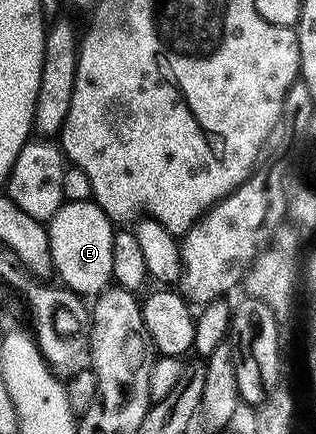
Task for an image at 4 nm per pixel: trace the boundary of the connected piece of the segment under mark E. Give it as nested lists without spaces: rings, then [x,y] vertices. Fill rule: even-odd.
[[[93,199],[66,200],[48,222],[46,233],[50,239],[50,260],[53,271],[63,285],[83,298],[94,298],[111,287],[112,242],[116,228],[95,204]]]

